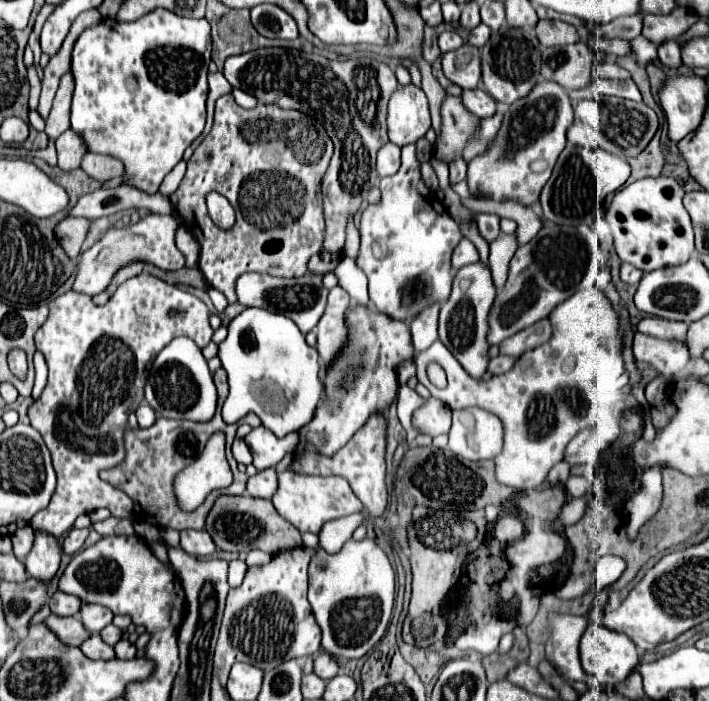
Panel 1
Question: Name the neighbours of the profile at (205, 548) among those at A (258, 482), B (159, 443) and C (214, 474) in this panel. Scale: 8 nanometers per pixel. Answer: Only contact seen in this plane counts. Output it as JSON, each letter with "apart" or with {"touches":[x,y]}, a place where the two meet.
{"A":"apart","B":{"touches":[192,528]},"C":"apart"}

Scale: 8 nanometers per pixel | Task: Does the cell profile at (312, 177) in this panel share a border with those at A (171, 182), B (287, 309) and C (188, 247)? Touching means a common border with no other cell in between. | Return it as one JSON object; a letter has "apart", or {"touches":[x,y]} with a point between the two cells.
{"A":{"touches":[181,180]},"B":{"touches":[262,273]},"C":{"touches":[195,238]}}

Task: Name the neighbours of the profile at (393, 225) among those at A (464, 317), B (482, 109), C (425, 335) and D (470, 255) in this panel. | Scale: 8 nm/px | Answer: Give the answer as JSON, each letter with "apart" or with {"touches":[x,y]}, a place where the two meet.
{"A":{"touches":[450,289]},"B":"apart","C":{"touches":[423,309]},"D":{"touches":[451,256]}}

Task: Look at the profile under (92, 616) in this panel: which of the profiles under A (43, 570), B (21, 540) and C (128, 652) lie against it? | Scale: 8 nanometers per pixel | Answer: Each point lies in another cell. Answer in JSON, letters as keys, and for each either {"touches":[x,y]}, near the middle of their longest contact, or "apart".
{"A":"apart","B":"apart","C":"apart"}

